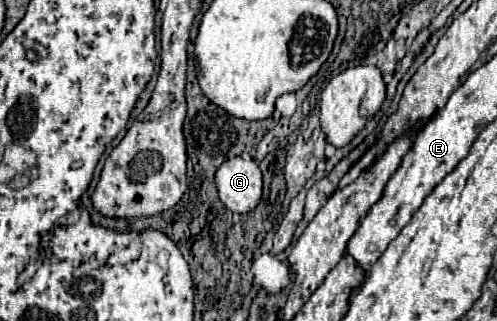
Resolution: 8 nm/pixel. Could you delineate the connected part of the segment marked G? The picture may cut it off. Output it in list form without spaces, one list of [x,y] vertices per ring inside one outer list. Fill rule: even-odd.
[[[234,157],[224,161],[214,181],[220,201],[234,213],[248,213],[262,197],[262,173],[252,159]]]

